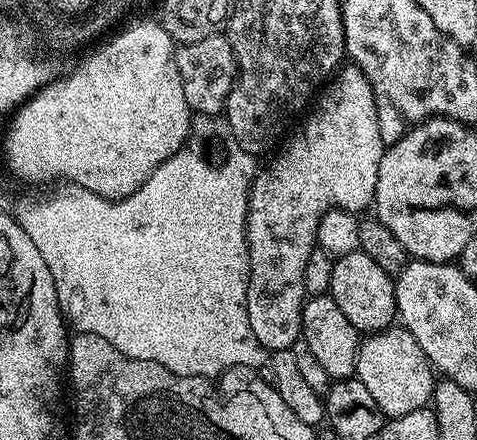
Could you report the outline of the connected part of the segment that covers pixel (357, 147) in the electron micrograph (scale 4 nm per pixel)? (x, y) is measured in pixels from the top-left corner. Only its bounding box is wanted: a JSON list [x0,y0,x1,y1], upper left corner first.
[245,66,387,353]

